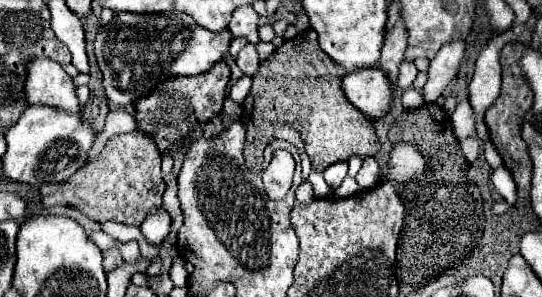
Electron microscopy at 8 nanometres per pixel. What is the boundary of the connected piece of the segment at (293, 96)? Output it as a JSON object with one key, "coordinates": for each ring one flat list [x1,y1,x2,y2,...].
{"coordinates":[[314,30,298,34,278,46,252,76,250,94,242,104,242,120,246,124,246,168,260,174,264,148,272,142,274,132,284,124,290,124,300,132,306,154,316,172,324,172,334,162,348,160,354,154,362,158,376,156,380,140,372,122,366,120,366,116,344,96,340,86,344,74,342,66,332,62,330,56,322,52]]}

